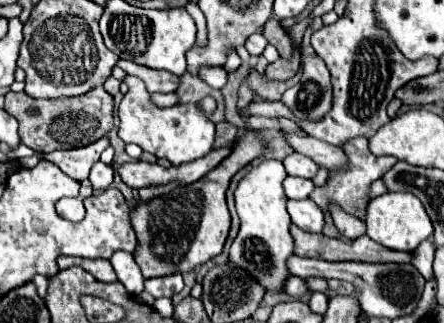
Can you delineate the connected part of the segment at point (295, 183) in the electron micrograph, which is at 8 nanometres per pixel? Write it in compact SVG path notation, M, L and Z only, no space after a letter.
M287 177L283 181L285 187L285 195L289 199L307 199L311 195L311 191L315 189L311 179L299 179L299 177Z

